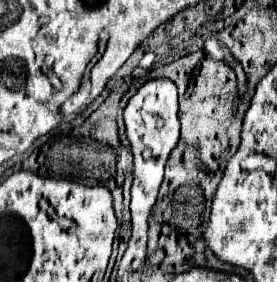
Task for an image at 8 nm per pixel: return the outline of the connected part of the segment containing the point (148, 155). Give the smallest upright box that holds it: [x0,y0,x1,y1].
[125,78,179,260]

